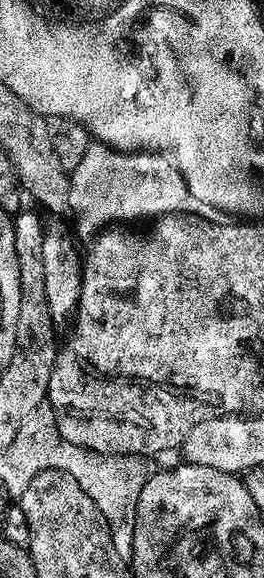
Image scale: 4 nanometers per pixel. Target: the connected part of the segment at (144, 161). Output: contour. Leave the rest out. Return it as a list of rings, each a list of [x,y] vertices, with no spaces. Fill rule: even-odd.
[[[93,141],[85,149],[85,157],[69,172],[71,177],[71,206],[83,215],[100,215],[103,219],[148,219],[161,215],[202,215],[204,203],[190,192],[183,174],[175,167],[175,160],[153,151],[117,151],[104,143]]]

